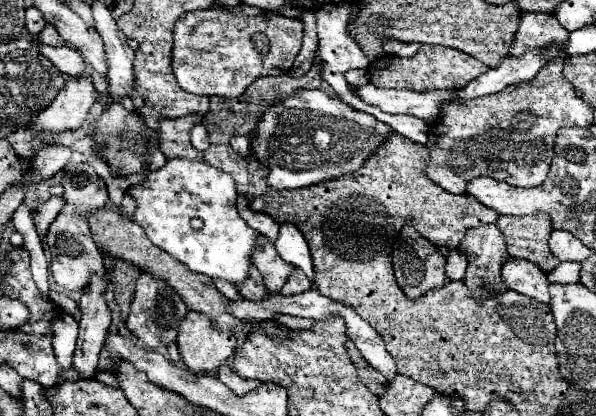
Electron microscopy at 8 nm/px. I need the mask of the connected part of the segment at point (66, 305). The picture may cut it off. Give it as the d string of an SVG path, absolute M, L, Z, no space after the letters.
M52 291L52 293L50 293L50 299L52 299L52 303L54 303L60 311L72 315L76 321L80 319L80 313L82 313L82 311L80 311L80 303L78 303L78 301L74 301L74 299L66 297L64 293L58 293L58 291Z

